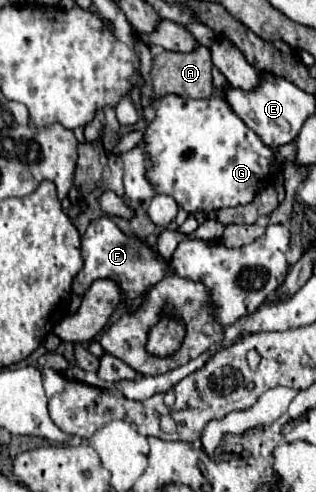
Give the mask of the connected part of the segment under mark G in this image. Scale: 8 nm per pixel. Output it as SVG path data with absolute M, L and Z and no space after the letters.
M162 97L144 141L154 161L154 169L148 177L156 185L156 193L174 197L178 206L190 213L204 209L210 215L222 207L246 205L268 181L268 163L274 157L274 151L232 113L222 97Z

